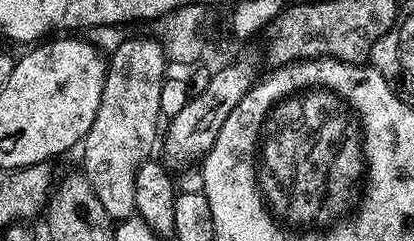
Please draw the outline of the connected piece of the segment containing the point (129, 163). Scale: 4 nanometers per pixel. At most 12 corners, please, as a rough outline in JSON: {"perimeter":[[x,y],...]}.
{"perimeter":[[124,40],[107,61],[82,171],[113,222],[136,210],[153,155],[166,48]]}

